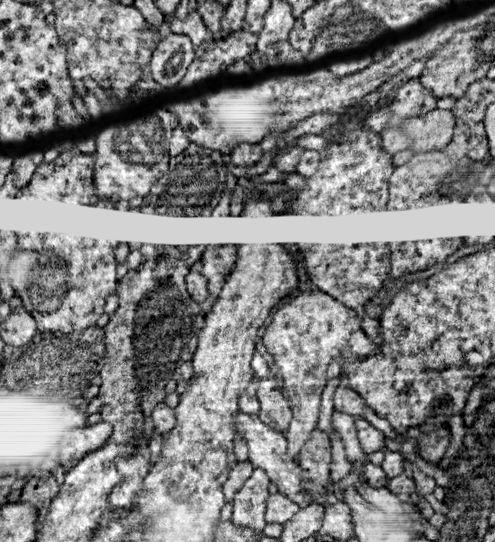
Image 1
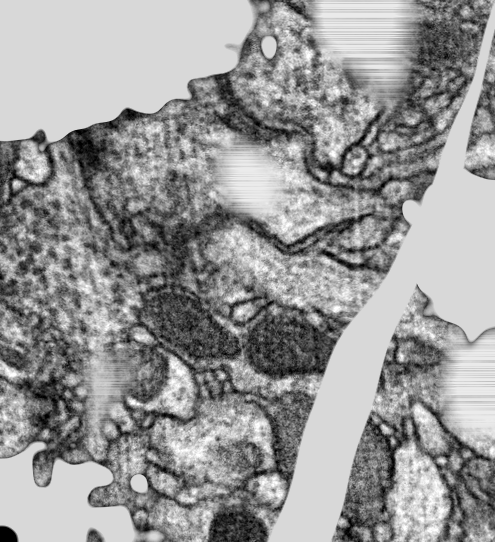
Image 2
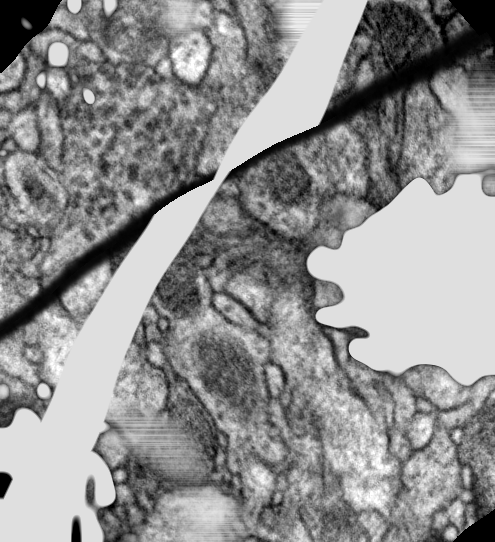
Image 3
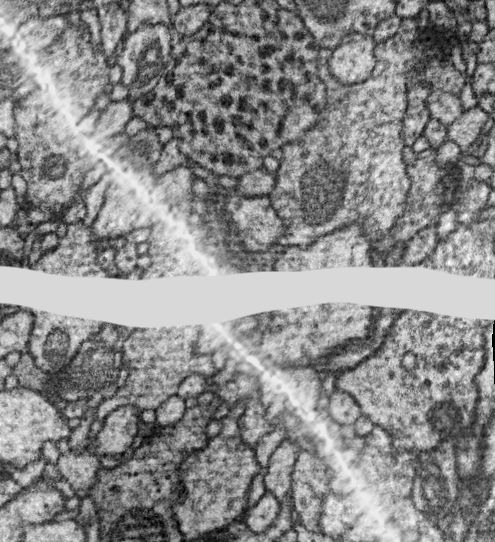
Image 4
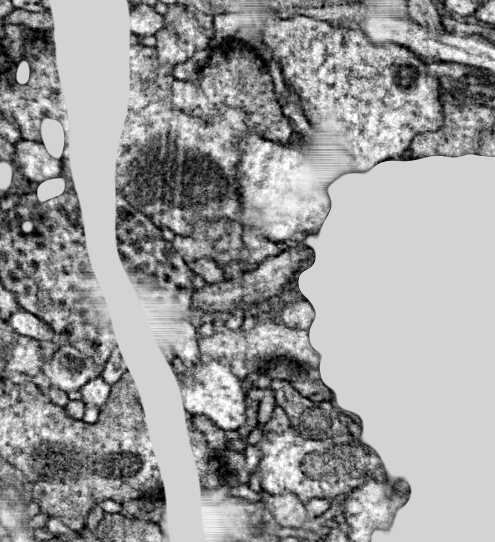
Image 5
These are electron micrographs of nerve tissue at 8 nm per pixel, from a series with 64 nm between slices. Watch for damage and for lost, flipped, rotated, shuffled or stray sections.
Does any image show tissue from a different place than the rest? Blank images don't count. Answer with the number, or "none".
none

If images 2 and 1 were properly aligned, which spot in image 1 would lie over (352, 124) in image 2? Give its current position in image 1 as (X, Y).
(385, 400)

